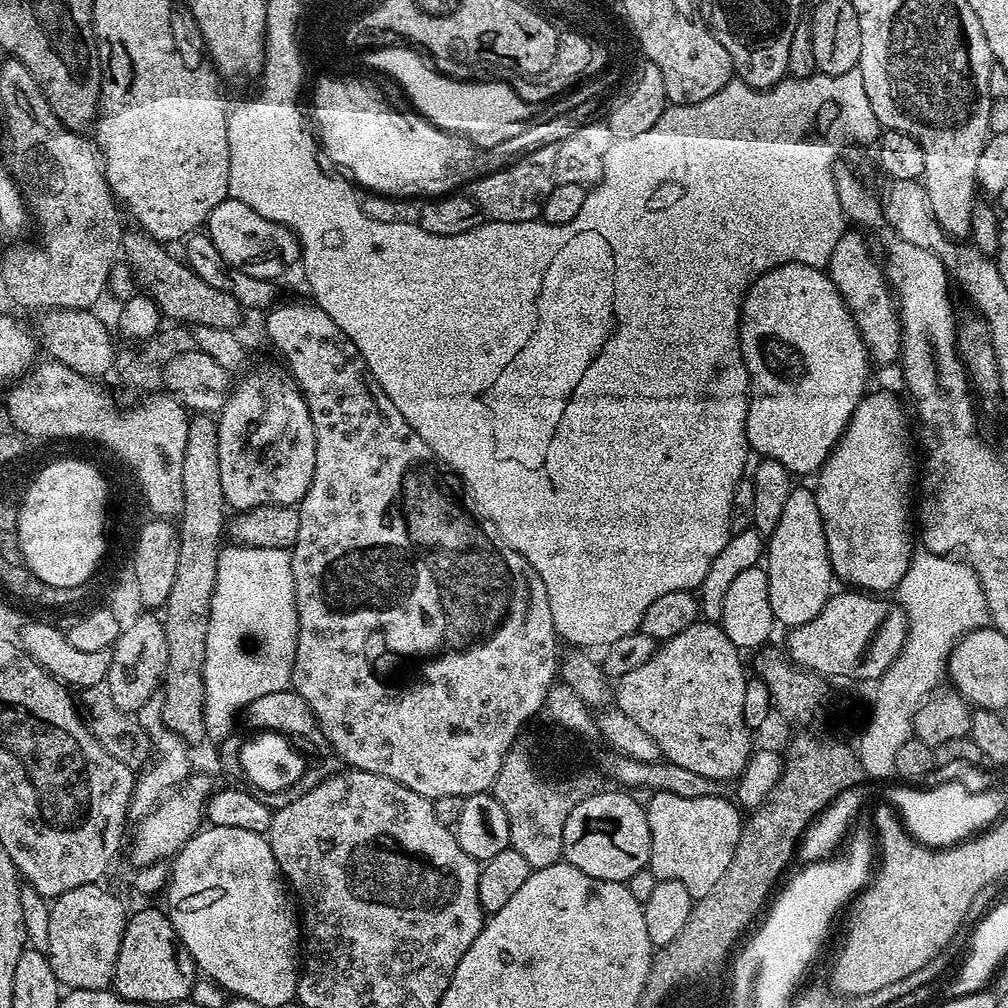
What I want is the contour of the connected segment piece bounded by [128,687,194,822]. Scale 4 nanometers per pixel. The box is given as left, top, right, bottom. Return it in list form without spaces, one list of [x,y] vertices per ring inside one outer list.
[[[163,687],[156,688],[154,694],[150,694],[146,702],[142,702],[134,717],[139,726],[146,730],[152,743],[151,760],[138,772],[136,785],[132,791],[132,802],[128,807],[129,817],[139,822],[149,816],[169,792],[179,788],[189,776],[193,775],[194,768],[192,768],[192,756],[188,753],[191,752],[190,746],[181,736],[174,734],[174,730],[170,730],[164,721]]]

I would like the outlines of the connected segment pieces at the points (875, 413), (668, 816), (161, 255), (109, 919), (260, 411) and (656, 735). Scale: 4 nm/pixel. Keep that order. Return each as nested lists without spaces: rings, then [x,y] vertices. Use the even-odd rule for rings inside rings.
[[[869,391],[860,405],[854,410],[854,414],[850,418],[850,422],[846,426],[846,430],[840,435],[840,440],[832,448],[832,452],[826,458],[826,462],[822,465],[818,475],[815,477],[814,491],[816,493],[816,501],[818,502],[818,514],[822,514],[822,526],[826,530],[826,546],[830,554],[830,562],[832,563],[832,571],[837,581],[845,580],[845,585],[851,586],[856,590],[863,590],[868,594],[888,594],[891,593],[902,582],[902,574],[906,574],[906,570],[910,566],[914,555],[914,547],[912,548],[912,536],[914,540],[914,524],[908,519],[914,516],[914,480],[912,484],[912,440],[908,437],[908,416],[904,413],[904,408],[900,405],[900,400],[892,392],[872,392]]]
[[[659,791],[653,794],[646,811],[652,847],[650,867],[657,880],[682,882],[694,898],[709,894],[717,885],[734,858],[742,827],[741,809],[722,797],[717,794],[682,798]]]
[[[139,230],[125,231],[122,236],[122,256],[123,259],[128,259],[132,263],[132,272],[136,275],[136,280],[141,284],[143,291],[151,296],[152,300],[158,305],[161,313],[165,317],[168,316],[170,321],[179,322],[184,326],[195,326],[201,324],[202,326],[214,326],[215,328],[230,328],[235,329],[236,323],[240,320],[242,314],[242,307],[234,297],[230,294],[223,293],[220,290],[214,290],[209,283],[204,282],[202,278],[188,266],[183,259],[175,260],[170,253],[167,252],[165,245],[154,239],[153,236],[146,235],[145,232]]]
[[[100,882],[78,886],[51,901],[47,957],[65,989],[107,989],[115,981],[118,950],[122,946],[129,913],[124,912],[123,902],[104,886]]]
[[[252,372],[240,385],[238,383],[231,389],[231,395],[218,413],[216,429],[218,430],[218,470],[222,474],[222,494],[224,503],[229,509],[247,510],[261,507],[263,504],[299,505],[301,498],[310,486],[310,478],[314,478],[314,422],[310,418],[308,403],[304,401],[300,387],[296,385],[291,375],[280,372]]]
[[[697,622],[686,626],[686,630],[674,634],[674,638],[663,641],[650,660],[638,666],[638,670],[630,670],[630,674],[620,677],[614,688],[615,707],[630,714],[630,718],[634,718],[634,722],[638,722],[638,726],[654,738],[665,761],[717,782],[735,781],[754,752],[753,733],[743,718],[743,703],[750,676],[744,673],[740,656],[741,649],[726,638],[719,623]]]

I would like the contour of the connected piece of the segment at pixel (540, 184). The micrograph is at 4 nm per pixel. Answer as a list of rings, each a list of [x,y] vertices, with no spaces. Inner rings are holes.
[[[556,144],[541,145],[502,170],[475,177],[468,195],[487,219],[506,222],[539,219],[546,198],[556,187],[553,174],[556,153]]]

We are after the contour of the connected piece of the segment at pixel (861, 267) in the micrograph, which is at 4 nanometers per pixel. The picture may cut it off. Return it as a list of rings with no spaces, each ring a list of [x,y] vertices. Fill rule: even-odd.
[[[846,230],[830,254],[826,269],[828,277],[834,282],[838,294],[846,302],[854,322],[858,326],[861,338],[868,348],[868,358],[873,365],[896,364],[902,351],[902,329],[900,314],[895,295],[888,283],[885,269],[872,257],[868,244],[864,241],[865,233],[860,230]]]

